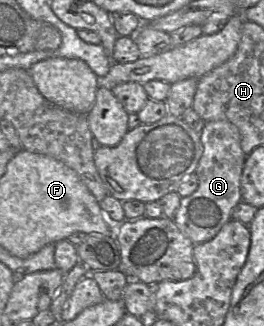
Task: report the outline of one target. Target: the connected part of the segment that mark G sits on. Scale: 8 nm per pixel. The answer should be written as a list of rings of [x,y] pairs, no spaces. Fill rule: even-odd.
[[[228,121],[206,122],[201,143],[203,152],[195,171],[198,188],[191,195],[181,198],[173,217],[179,229],[194,245],[214,238],[231,219],[233,208],[242,201],[241,176],[247,157],[241,148],[239,129]]]

